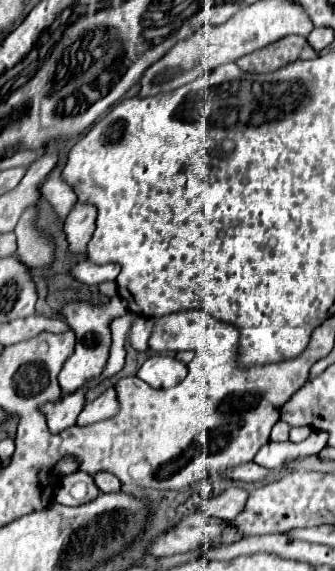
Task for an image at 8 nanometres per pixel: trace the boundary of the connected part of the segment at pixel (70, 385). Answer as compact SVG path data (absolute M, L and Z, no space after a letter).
M113 297L103 307L91 307L91 305L87 305L87 302L72 302L64 305L60 313L65 317L71 329L75 331L75 337L77 337L75 351L63 363L63 369L59 373L61 391L63 391L63 395L67 395L67 393L77 391L79 387L89 383L91 379L95 379L103 371L103 367L105 367L105 363L109 359L109 347L111 347L109 323L111 323L111 319L115 319L119 315L125 315L127 313L127 305L119 297Z

